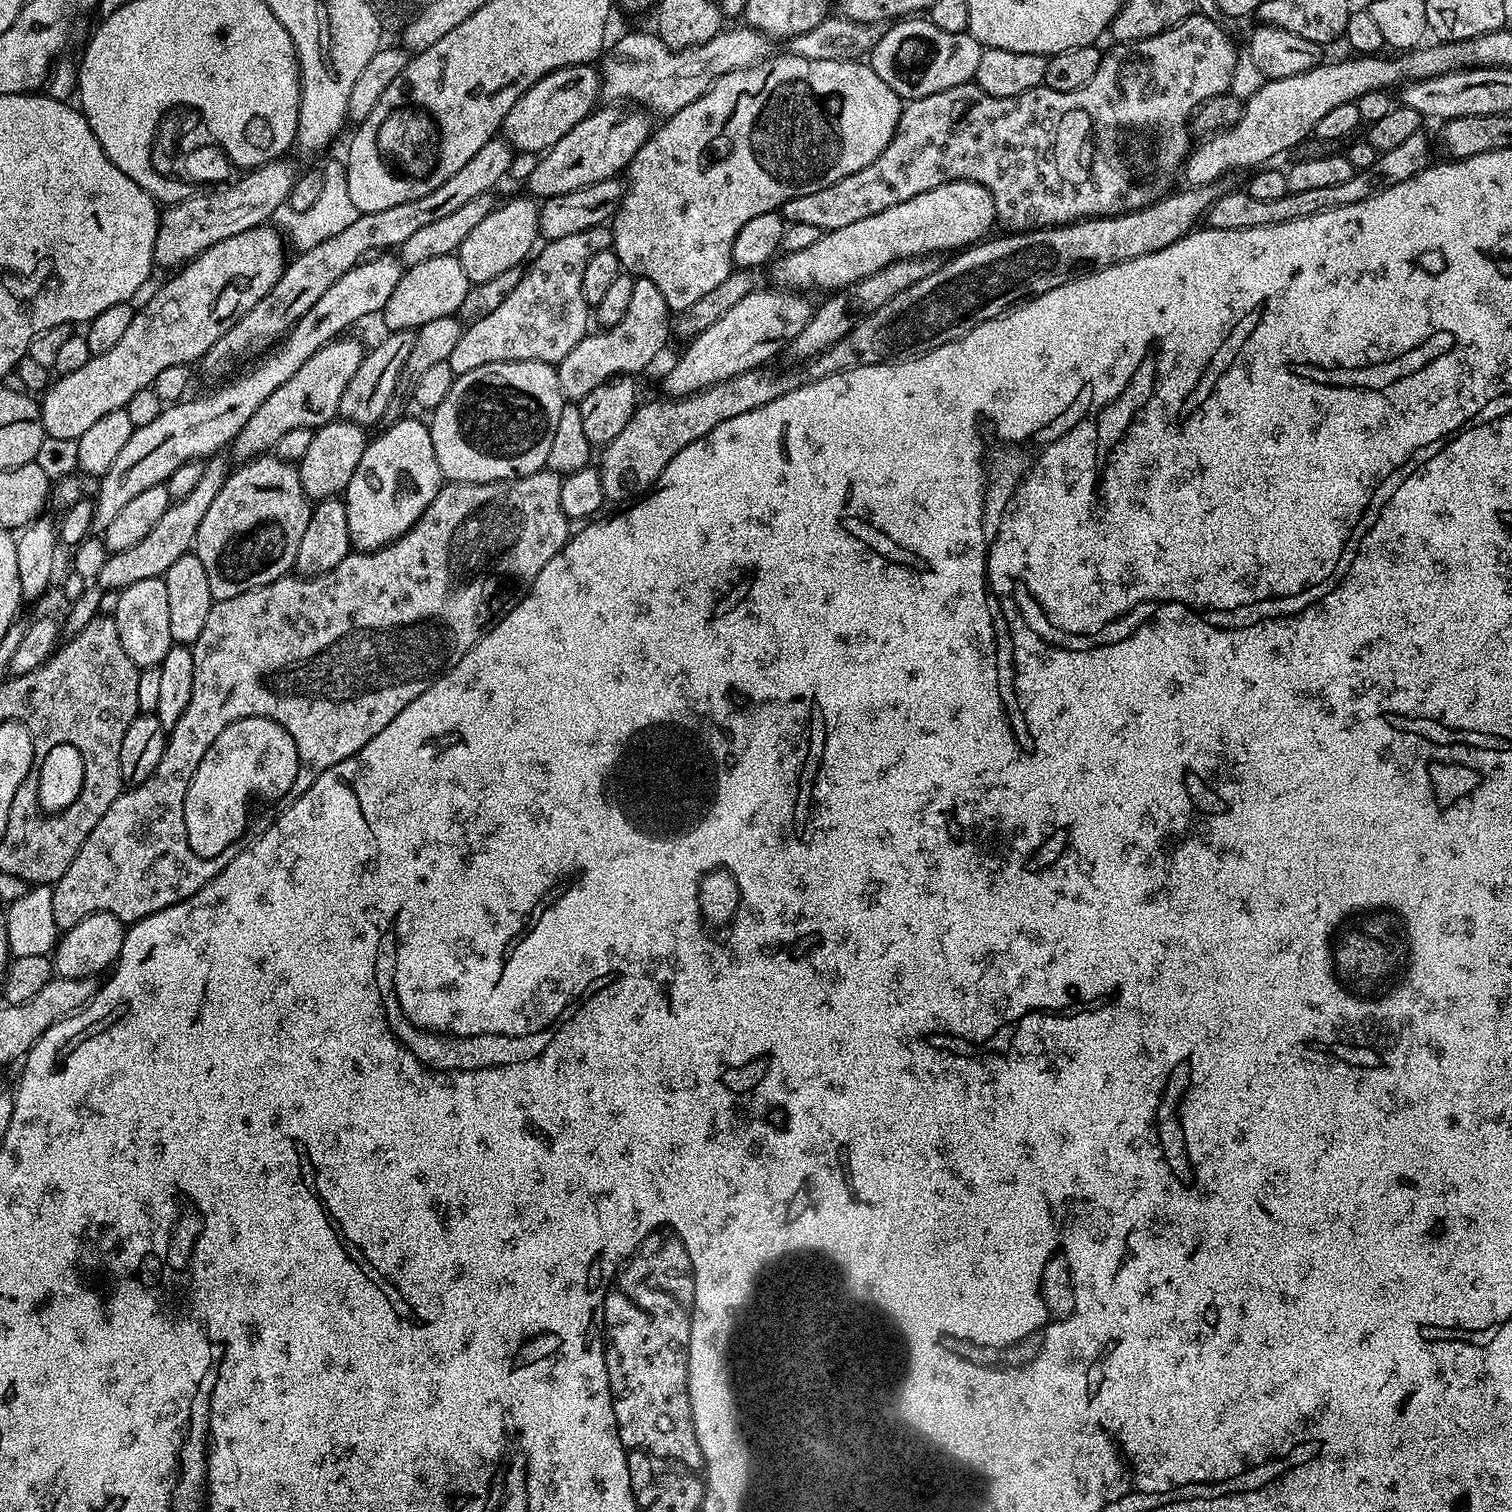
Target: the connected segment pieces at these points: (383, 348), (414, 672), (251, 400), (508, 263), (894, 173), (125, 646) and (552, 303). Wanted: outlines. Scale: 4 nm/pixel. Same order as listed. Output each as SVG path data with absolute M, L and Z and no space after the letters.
M415 331L388 332L385 340L376 349L365 355L364 361L350 382L346 382L346 391L342 394L339 415L355 424L369 426L380 424L386 410L394 403L396 387L402 383L400 375L406 366L406 358L410 358L410 350L414 350Z
M541 470L517 480L503 480L489 484L445 483L434 498L434 502L430 502L430 506L422 514L422 518L418 518L414 527L385 548L380 548L376 552L353 550L346 558L342 558L342 562L338 562L338 566L334 566L334 570L321 576L289 574L266 586L246 590L246 594L238 594L238 598L215 601L210 614L206 617L206 626L202 626L202 634L198 634L196 643L191 645L194 658L194 690L190 692L190 706L186 706L182 718L168 732L168 745L164 748L155 774L146 778L146 782L129 787L121 792L118 798L114 798L114 806L110 806L110 810L102 814L102 822L98 822L98 826L90 830L90 838L82 842L82 850L78 850L74 862L70 862L70 870L66 870L66 874L62 874L60 881L52 888L54 921L58 928L60 930L73 928L75 924L82 922L82 918L95 912L109 912L124 921L125 925L131 926L137 920L146 918L158 910L166 910L178 902L189 900L191 896L198 894L198 890L202 890L202 886L209 884L227 866L229 860L236 857L235 847L228 848L217 857L202 858L194 854L187 842L186 826L183 824L183 804L186 802L191 779L194 778L199 763L205 757L206 750L214 745L215 739L231 723L251 716L261 716L276 720L291 732L300 759L300 769L295 784L297 793L307 790L330 766L338 766L338 762L358 755L362 746L366 746L366 742L374 738L374 734L382 734L382 730L386 730L386 726L390 726L390 722L394 722L394 718L398 718L398 714L402 714L402 710L406 710L406 706L410 706L414 698L422 695L433 684L436 677L443 676L476 645L476 641L484 635L490 622L503 616L525 596L538 578L542 566L546 566L546 562L550 562L554 554L564 549L564 545L570 539L570 531L568 532L570 521L562 510L560 482L561 477L557 473Z
M380 254L375 258L365 259L342 274L342 278L338 278L338 282L334 282L334 286L330 286L330 290L326 290L326 294L322 294L322 298L318 298L318 302L314 302L314 306L310 306L306 314L302 314L300 321L288 329L282 342L271 349L273 352L253 372L238 377L201 400L185 398L169 403L160 411L158 418L154 418L154 422L133 428L126 447L118 453L118 458L114 458L110 470L99 477L100 489L94 495L91 531L103 534L110 522L118 518L118 510L123 510L133 498L138 498L142 490L150 490L150 486L167 482L170 474L178 470L178 466L223 453L236 439L242 426L250 422L254 410L258 410L258 406L262 406L262 402L266 402L266 398L270 398L270 394L274 394L274 390L278 390L282 382L294 378L296 371L308 359L314 358L317 350L347 333L344 331L351 324L356 324L375 312L376 315L383 313L404 270L405 267L396 254Z
M524 196L508 200L505 204L504 201L497 203L496 209L486 214L486 218L482 218L482 222L478 222L462 242L458 255L469 285L486 282L506 270L519 268L533 255L540 236L540 204Z
M1201 14L1187 16L1178 26L1158 34L1154 38L1135 40L1132 44L1117 43L1116 48L1105 51L1100 57L1098 74L1086 82L1078 90L1059 92L1043 86L1030 90L1021 96L1014 98L994 98L986 94L974 82L962 86L950 86L950 90L942 90L938 94L930 94L926 98L909 100L900 109L900 121L896 127L894 138L870 166L834 182L834 186L826 186L826 190L818 190L814 194L806 194L786 202L782 209L782 215L788 224L803 222L809 226L818 226L821 233L842 230L842 226L850 226L853 222L859 222L861 218L870 218L870 214L882 214L890 206L898 206L898 202L906 202L906 198L914 198L914 194L926 194L926 190L934 190L946 182L955 180L969 180L978 182L990 190L990 198L994 198L994 210L997 221L1005 224L1009 233L1030 232L1033 228L1054 228L1062 224L1072 224L1076 220L1095 218L1098 216L1120 216L1123 212L1134 212L1139 208L1150 206L1156 200L1167 196L1172 184L1181 175L1184 162L1188 159L1190 149L1193 147L1193 133L1190 131L1190 121L1197 109L1201 108L1208 99L1216 95L1228 92L1230 82L1234 78L1234 66L1238 48L1232 45L1230 37L1224 33L1222 23Z
M142 578L134 586L120 589L118 608L114 619L118 626L118 638L122 638L122 650L137 668L159 668L166 654L174 647L170 634L170 605L166 599L166 586L161 578Z
M607 227L582 230L580 234L566 234L566 238L549 240L531 257L530 263L524 268L522 278L514 290L502 302L502 306L490 310L482 318L471 321L465 327L462 338L458 338L458 346L450 353L448 365L454 375L461 376L478 366L486 366L490 362L522 362L537 360L553 366L559 364L583 336L590 331L590 305L582 298L582 274L586 271L586 262L596 252L602 251L612 243L612 233Z

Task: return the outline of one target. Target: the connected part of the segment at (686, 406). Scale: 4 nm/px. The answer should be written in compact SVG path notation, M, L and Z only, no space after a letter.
M761 366L731 376L729 380L718 382L702 392L641 403L630 422L626 422L626 427L618 433L618 438L603 445L601 452L604 453L601 456L599 453L598 467L605 501L628 502L643 496L656 483L662 470L666 470L670 458L674 458L678 450L686 450L690 442L708 436L714 426L722 426L722 422L730 422L730 418L738 418L738 414L746 414L758 406L766 406L766 402L774 402L774 398L782 398L782 394L799 388L805 380L806 376L800 372L784 372L776 376L772 366Z

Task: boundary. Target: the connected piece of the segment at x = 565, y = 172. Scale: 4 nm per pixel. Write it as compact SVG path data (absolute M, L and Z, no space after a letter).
M640 106L604 107L608 108L597 107L589 116L582 118L582 122L578 122L578 126L574 126L566 138L558 138L558 142L554 142L554 146L539 157L534 171L526 181L526 188L529 188L527 191L533 197L570 194L594 182L619 177L627 169L634 154L642 150L654 131L653 117Z

